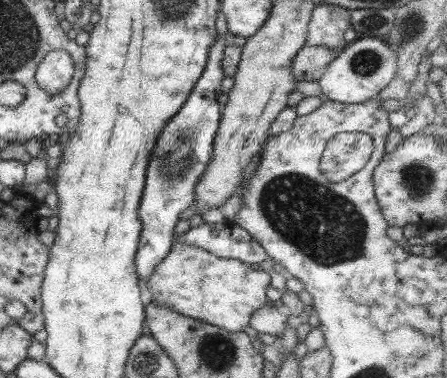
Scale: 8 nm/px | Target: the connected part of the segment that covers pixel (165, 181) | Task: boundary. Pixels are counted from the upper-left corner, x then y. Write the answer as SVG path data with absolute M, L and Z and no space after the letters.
M218 38L208 48L208 60L202 75L194 89L186 98L182 108L162 127L146 165L146 179L143 193L139 200L138 216L142 223L137 251L134 257L134 270L140 280L148 280L151 272L171 249L174 238L172 228L178 221L178 214L193 203L193 188L204 174L208 160L212 156L212 139L218 130L221 119L217 99L221 94L220 81L222 74L220 61L222 51L231 44L231 38Z

